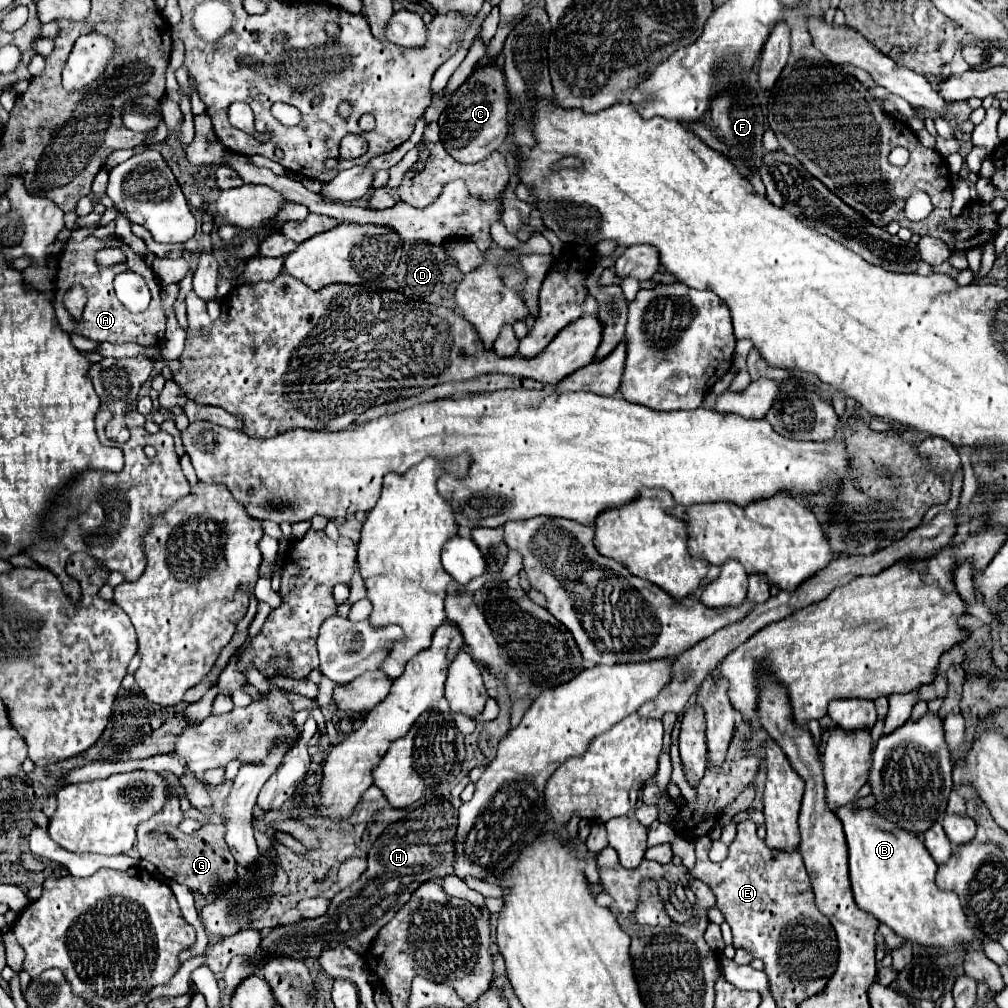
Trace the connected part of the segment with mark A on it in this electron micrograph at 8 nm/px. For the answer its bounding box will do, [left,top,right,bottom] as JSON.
[55,241,165,345]

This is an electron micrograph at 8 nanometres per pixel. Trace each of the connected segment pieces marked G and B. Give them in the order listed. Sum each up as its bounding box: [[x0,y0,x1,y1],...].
[[137,789,237,895],[835,805,975,951]]

